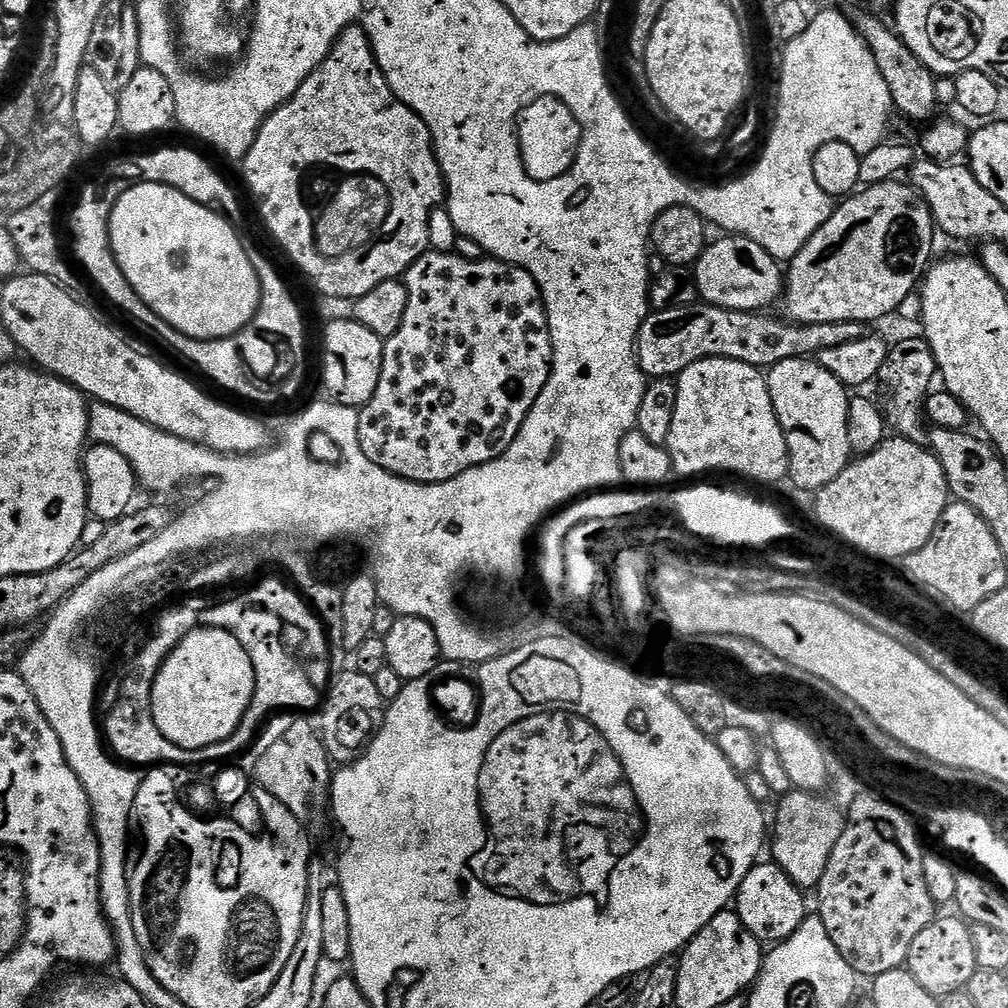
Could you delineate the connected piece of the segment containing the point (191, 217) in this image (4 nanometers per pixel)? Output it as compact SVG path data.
M137 182L126 189L118 198L118 202L112 211L110 226L108 227L110 242L112 243L112 252L116 256L122 274L130 282L130 286L138 294L138 298L142 298L142 302L146 306L150 306L150 310L154 310L154 314L158 314L158 318L162 318L174 330L186 334L192 340L224 340L228 336L233 336L235 332L243 330L260 311L260 301L262 299L260 283L258 282L258 274L252 265L252 256L250 252L244 249L239 234L228 224L231 223L225 217L214 214L206 206L186 198L186 194L182 194L170 186L162 186L151 182Z

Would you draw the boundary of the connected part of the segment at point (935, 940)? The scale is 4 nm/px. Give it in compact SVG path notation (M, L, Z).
M956 914L943 916L932 920L930 926L926 926L926 930L914 938L906 965L918 986L922 986L926 994L937 998L965 991L970 978L974 978L976 969L980 967L968 921Z

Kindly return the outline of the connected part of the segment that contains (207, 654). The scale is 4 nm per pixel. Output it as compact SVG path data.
M196 626L182 638L180 645L164 660L156 681L152 684L152 713L158 730L174 746L198 750L228 740L242 722L256 689L254 666L250 654L242 650L242 642L232 632L221 628Z

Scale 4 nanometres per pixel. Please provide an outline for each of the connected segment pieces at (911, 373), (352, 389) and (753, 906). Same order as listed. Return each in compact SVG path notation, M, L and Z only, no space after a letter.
M923 335L908 336L905 340L900 340L897 344L893 343L888 349L888 357L886 362L882 362L882 370L878 377L878 384L884 387L884 392L888 395L888 408L886 404L886 420L889 425L896 427L895 431L905 438L915 437L916 431L919 430L920 414L922 418L922 409L925 407L926 401L933 391L932 379L935 381L938 376L936 359L934 358L934 350L930 350L928 341Z
M355 318L347 319L332 320L324 328L324 388L329 401L359 410L374 398L374 390L378 390L384 341Z
M757 862L750 874L746 874L736 892L734 911L750 935L761 942L769 940L769 945L775 946L794 935L798 926L802 926L804 917L809 915L810 908L804 905L805 893L788 877L786 870L779 868L775 862L764 863Z

